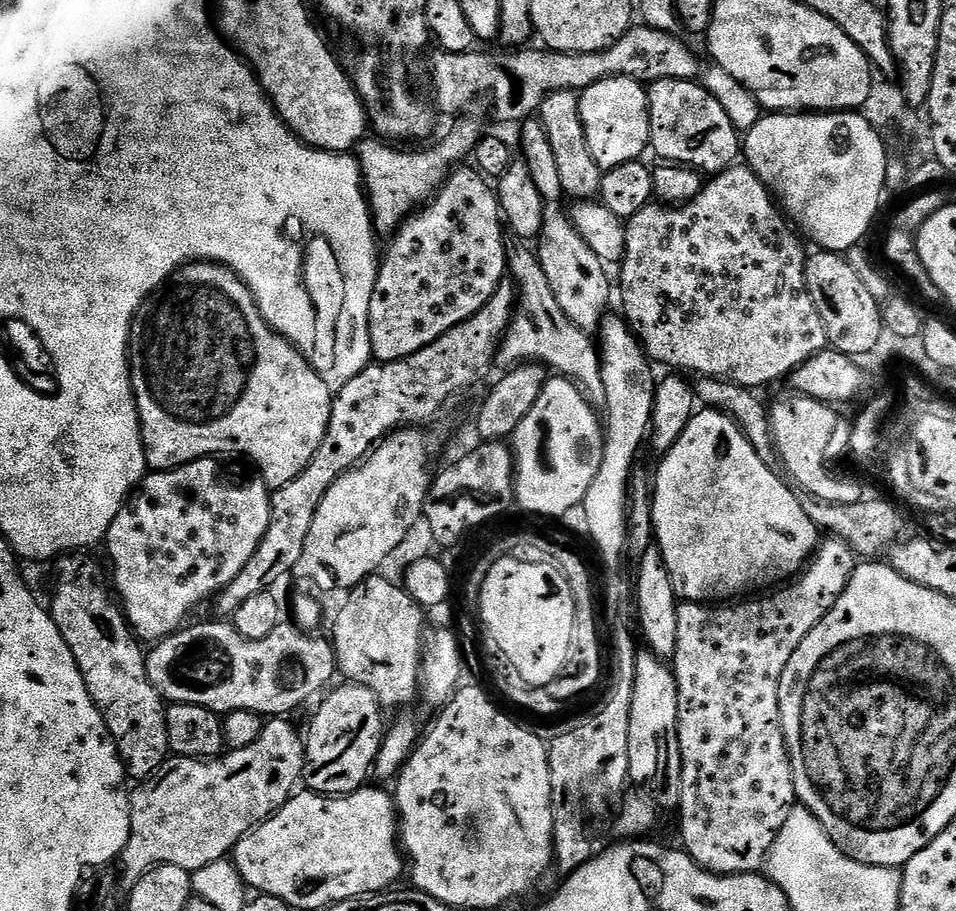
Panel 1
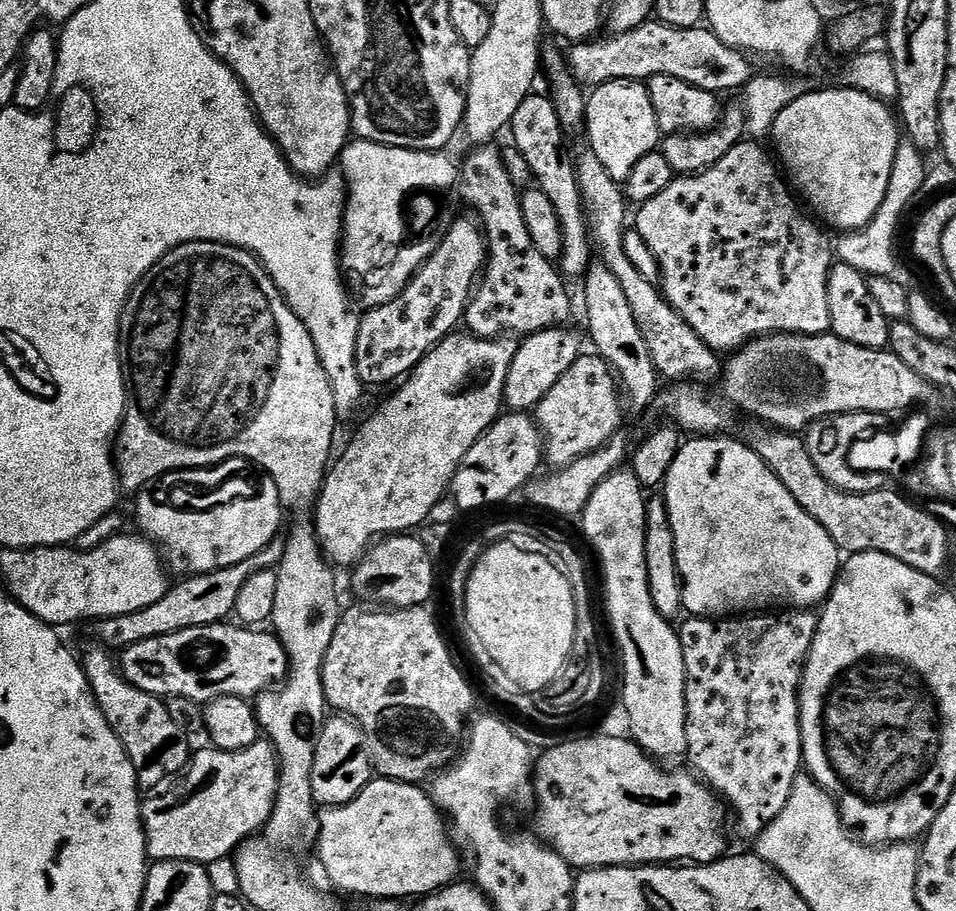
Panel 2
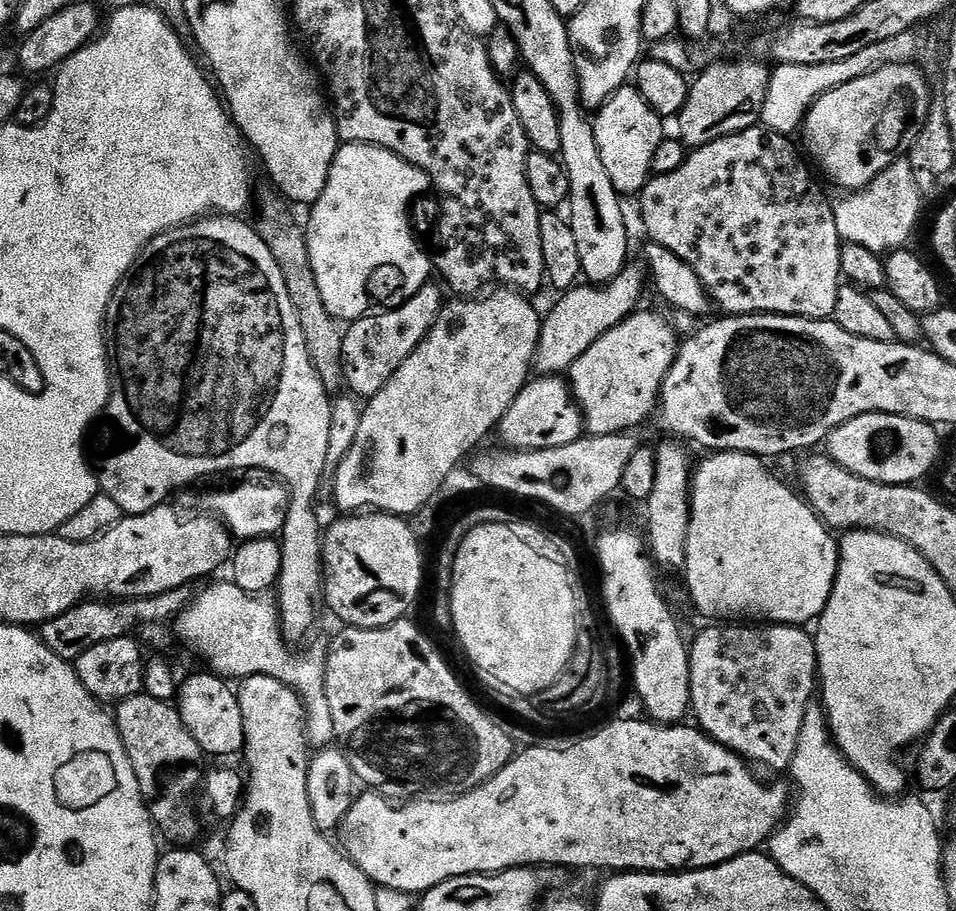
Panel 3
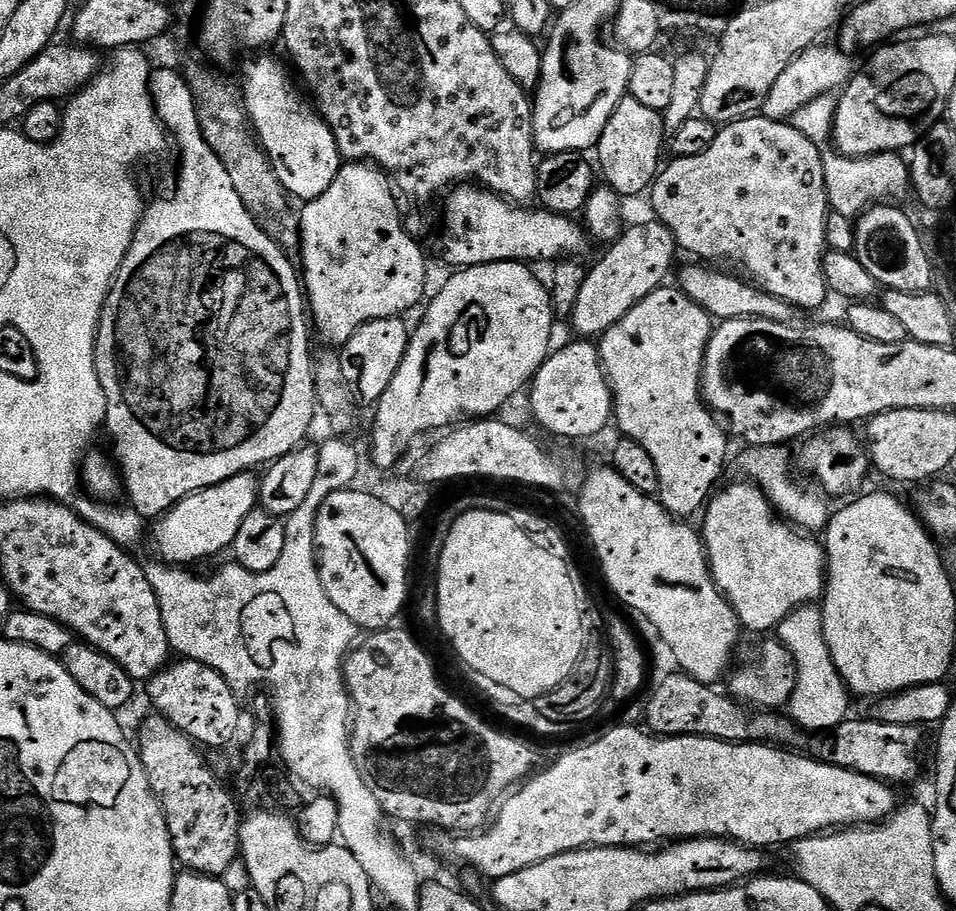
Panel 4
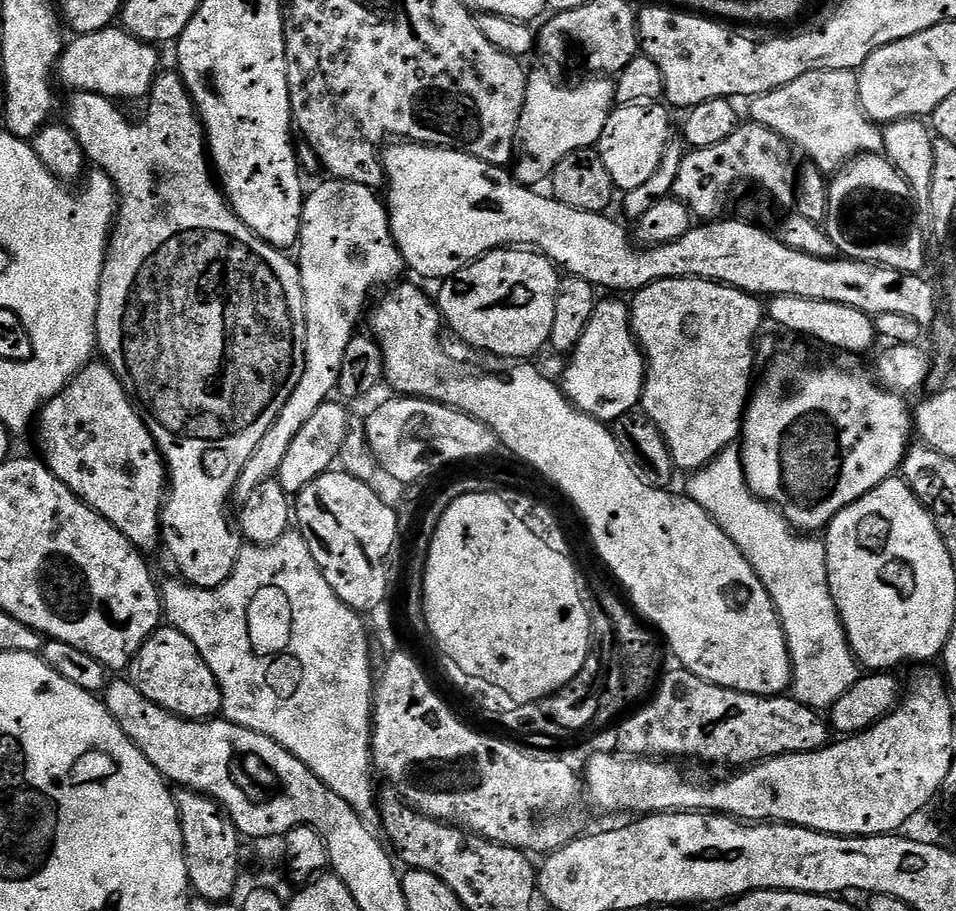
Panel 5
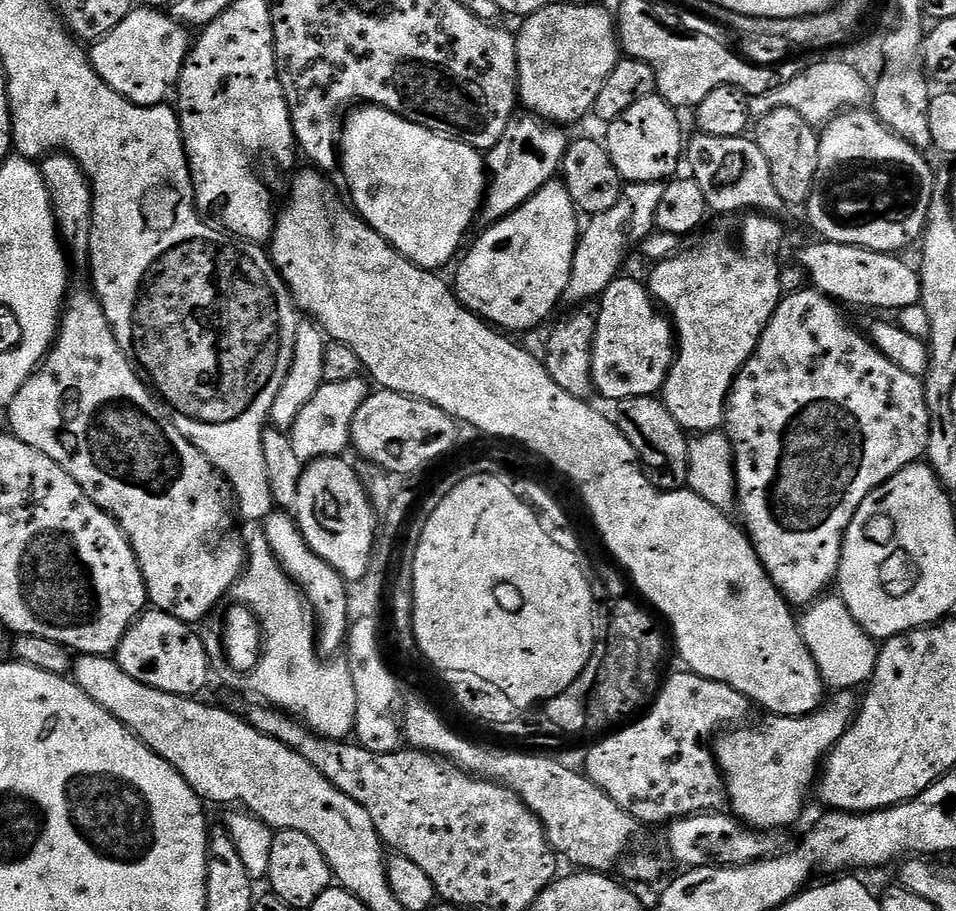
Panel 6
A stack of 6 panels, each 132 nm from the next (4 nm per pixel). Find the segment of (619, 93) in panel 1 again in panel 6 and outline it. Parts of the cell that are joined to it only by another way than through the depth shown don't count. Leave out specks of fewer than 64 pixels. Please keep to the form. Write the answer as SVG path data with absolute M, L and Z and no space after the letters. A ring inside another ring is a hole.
M659 94L634 102L626 114L618 114L608 125L608 137L602 143L608 149L610 162L618 170L621 180L628 184L667 181L676 167L681 167L686 152L686 135L680 129L677 109L666 103Z

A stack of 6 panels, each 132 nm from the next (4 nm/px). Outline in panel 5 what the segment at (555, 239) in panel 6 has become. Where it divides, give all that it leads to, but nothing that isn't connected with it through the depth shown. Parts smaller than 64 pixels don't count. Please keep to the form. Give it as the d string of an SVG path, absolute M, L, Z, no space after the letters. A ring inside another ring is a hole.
M513 246L511 248L495 248L493 252L486 253L482 258L478 258L473 264L468 264L462 270L458 270L453 276L448 277L439 285L440 296L438 295L438 307L445 325L452 327L452 332L460 340L465 340L472 348L477 348L480 352L489 352L492 356L501 356L508 362L524 362L528 356L536 356L543 348L549 347L548 339L550 338L550 326L554 326L554 302L558 298L558 286L562 279L561 273L555 264L544 256L541 252L529 250L524 246Z

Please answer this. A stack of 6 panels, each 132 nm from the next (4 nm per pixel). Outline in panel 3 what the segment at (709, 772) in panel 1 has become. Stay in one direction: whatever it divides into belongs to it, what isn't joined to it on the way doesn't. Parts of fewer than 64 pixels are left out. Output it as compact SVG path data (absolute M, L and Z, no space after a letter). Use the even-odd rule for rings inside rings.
M770 624L763 626L704 626L696 636L696 641L691 641L688 650L690 662L690 705L691 715L696 715L695 723L701 732L712 740L717 740L722 746L726 746L731 752L736 752L749 765L761 764L772 772L787 773L792 766L792 759L798 746L798 734L802 734L802 722L806 718L808 705L813 703L814 693L818 688L818 673L816 670L816 641L813 633L807 627L794 624Z

